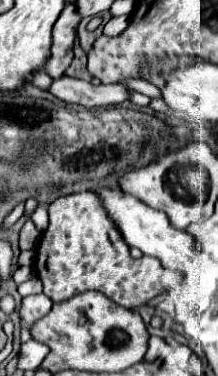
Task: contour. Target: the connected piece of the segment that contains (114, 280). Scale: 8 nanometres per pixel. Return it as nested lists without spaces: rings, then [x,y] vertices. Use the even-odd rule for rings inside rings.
[[[95,192],[61,196],[49,204],[47,242],[43,232],[33,266],[43,282],[43,294],[53,302],[63,302],[85,290],[97,290],[129,310],[145,306],[157,294],[169,290],[171,284],[181,280],[179,272],[165,270],[157,258],[129,256],[127,242]]]

